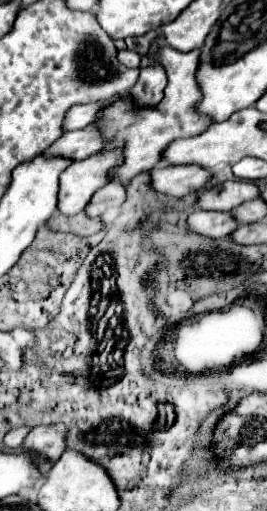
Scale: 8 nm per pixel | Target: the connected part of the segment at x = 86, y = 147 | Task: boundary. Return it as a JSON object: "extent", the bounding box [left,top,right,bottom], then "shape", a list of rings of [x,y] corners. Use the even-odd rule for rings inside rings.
{"extent":[40,124,102,160],"shape":[[[90,124],[82,130],[62,134],[50,148],[46,148],[40,156],[44,158],[68,158],[68,160],[84,160],[102,150],[102,138],[96,124]]]}

